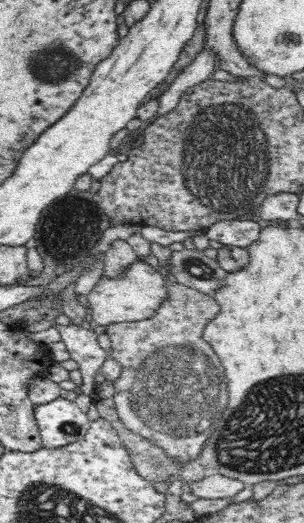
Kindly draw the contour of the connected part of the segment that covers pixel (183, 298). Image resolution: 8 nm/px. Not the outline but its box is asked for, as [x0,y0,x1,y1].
[103,282,228,468]

